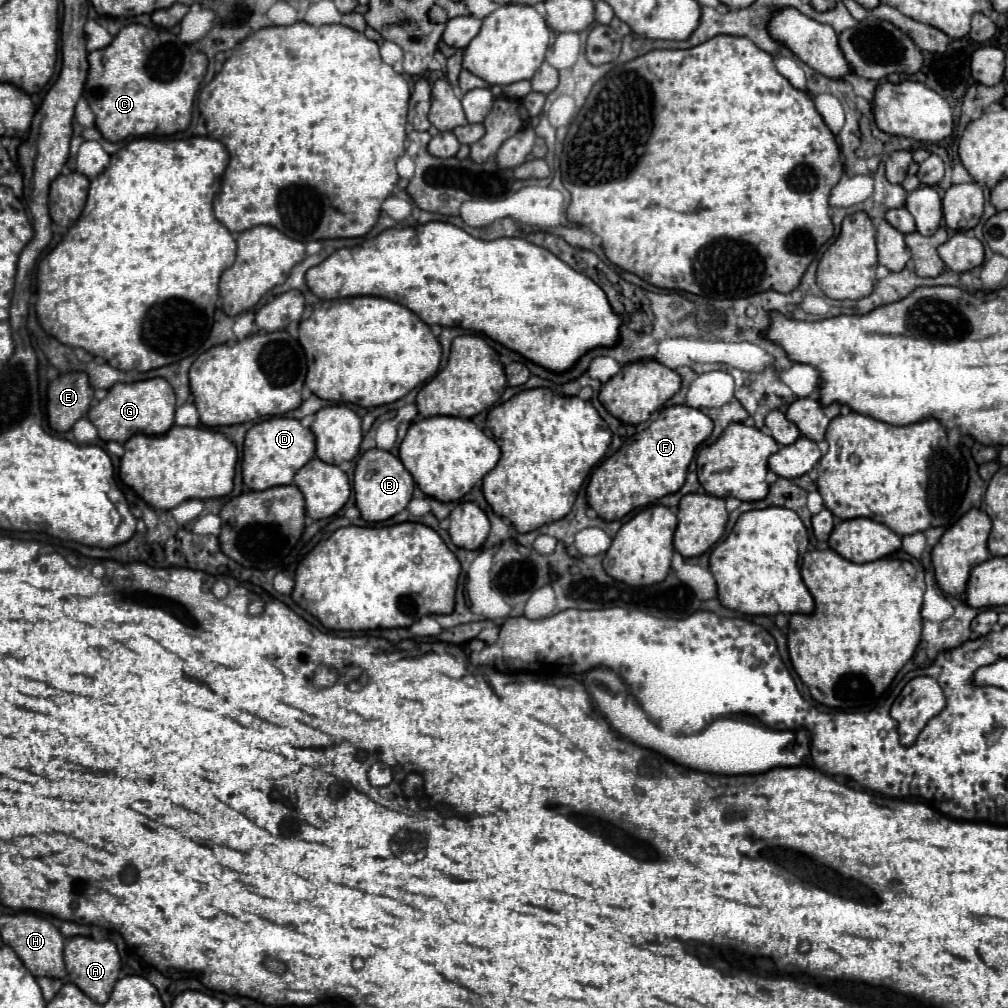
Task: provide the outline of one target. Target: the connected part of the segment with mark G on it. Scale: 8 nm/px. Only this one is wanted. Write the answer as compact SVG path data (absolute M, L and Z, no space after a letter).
M150 378L150 380L132 382L132 384L114 384L108 390L108 396L104 400L100 400L96 406L90 408L88 420L98 428L98 436L104 442L116 440L116 442L124 444L130 436L134 436L138 432L144 432L144 434L164 434L164 432L168 432L168 428L174 424L174 410L176 410L176 398L174 398L174 392L170 392L170 384L164 378Z

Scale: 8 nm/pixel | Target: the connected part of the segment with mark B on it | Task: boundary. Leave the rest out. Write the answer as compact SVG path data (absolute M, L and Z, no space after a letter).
M372 448L362 454L354 472L354 492L356 492L356 506L366 522L382 522L392 518L394 514L402 512L414 492L414 478L404 468L400 458L392 456L386 450Z

